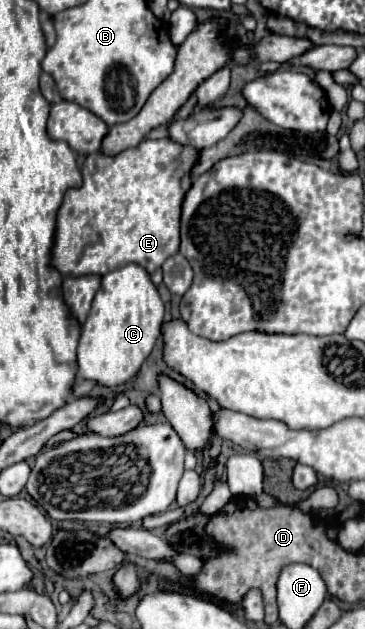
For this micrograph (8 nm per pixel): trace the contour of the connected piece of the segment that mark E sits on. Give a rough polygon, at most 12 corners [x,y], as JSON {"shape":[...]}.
{"shape":[[200,150],[94,152],[52,264],[150,274],[178,252]]}

